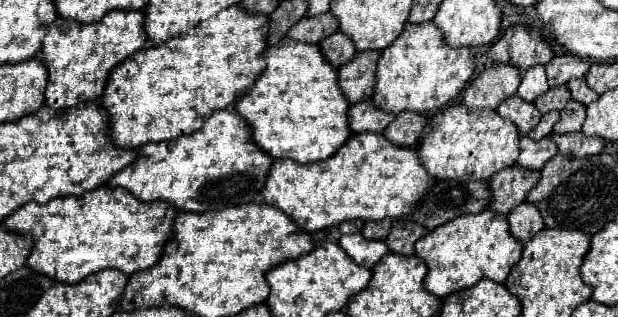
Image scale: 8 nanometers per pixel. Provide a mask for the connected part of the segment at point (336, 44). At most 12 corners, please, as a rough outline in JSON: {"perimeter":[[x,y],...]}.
{"perimeter":[[343,32],[319,42],[321,54],[335,68],[355,56]]}

